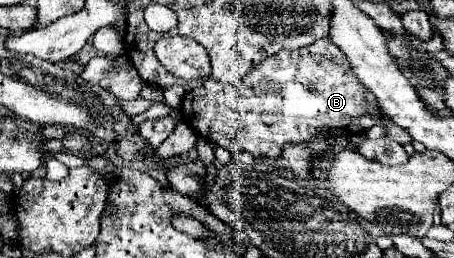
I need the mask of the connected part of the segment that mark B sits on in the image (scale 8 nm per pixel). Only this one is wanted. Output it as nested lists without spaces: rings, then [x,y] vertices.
[[[317,40],[313,42],[311,46],[305,46],[305,48],[299,48],[299,50],[281,50],[265,60],[261,60],[261,64],[257,64],[255,72],[247,72],[237,84],[225,84],[225,82],[217,82],[217,80],[205,80],[199,88],[193,88],[193,90],[187,90],[185,92],[185,100],[181,100],[181,116],[183,116],[183,122],[187,126],[191,126],[193,130],[199,132],[199,136],[211,140],[213,144],[221,146],[221,148],[227,148],[231,154],[237,154],[237,152],[249,152],[249,154],[255,154],[255,156],[267,156],[267,158],[277,158],[281,156],[281,150],[287,142],[305,142],[313,136],[335,136],[335,134],[341,134],[345,128],[355,128],[357,126],[357,132],[363,132],[363,130],[369,130],[371,126],[383,126],[383,112],[375,100],[375,96],[357,80],[357,76],[353,76],[353,70],[347,62],[347,58],[343,56],[343,52],[331,44],[329,40]]]

